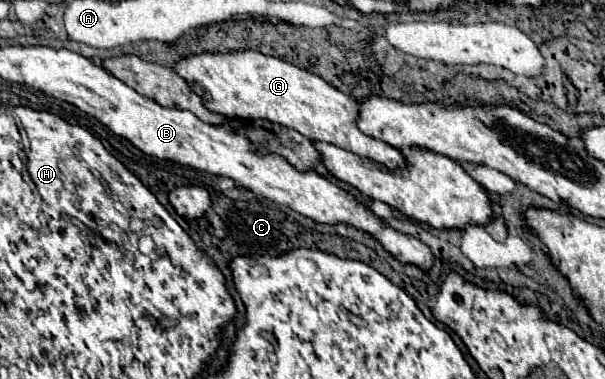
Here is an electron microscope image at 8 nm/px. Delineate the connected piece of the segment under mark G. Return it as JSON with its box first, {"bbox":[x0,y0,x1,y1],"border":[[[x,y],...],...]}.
{"bbox":[174,51,402,167],"border":[[[226,51],[226,53],[198,53],[180,59],[174,71],[186,79],[196,95],[204,101],[204,107],[212,113],[242,117],[242,119],[268,119],[284,127],[296,129],[308,139],[332,143],[348,149],[360,157],[376,163],[396,167],[402,165],[402,153],[374,137],[364,135],[356,127],[358,103],[344,97],[338,89],[328,85],[322,77],[300,69],[284,59],[268,57],[260,51]]]}

